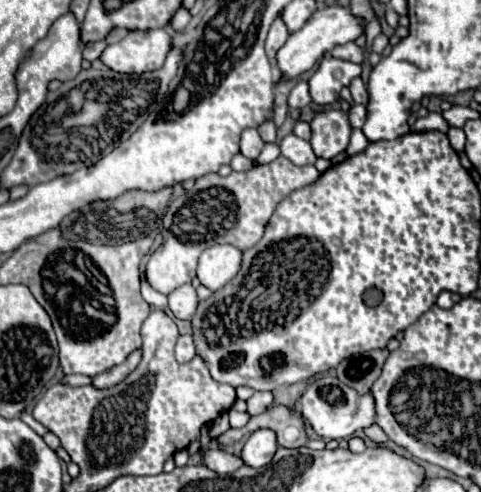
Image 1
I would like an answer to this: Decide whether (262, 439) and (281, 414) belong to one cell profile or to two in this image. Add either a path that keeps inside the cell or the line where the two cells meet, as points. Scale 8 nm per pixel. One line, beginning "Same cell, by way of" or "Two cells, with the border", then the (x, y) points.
Two cells, with the border (248, 434), (252, 434), (254, 433), (254, 431), (257, 431), (258, 429), (271, 429), (277, 435), (279, 446)

